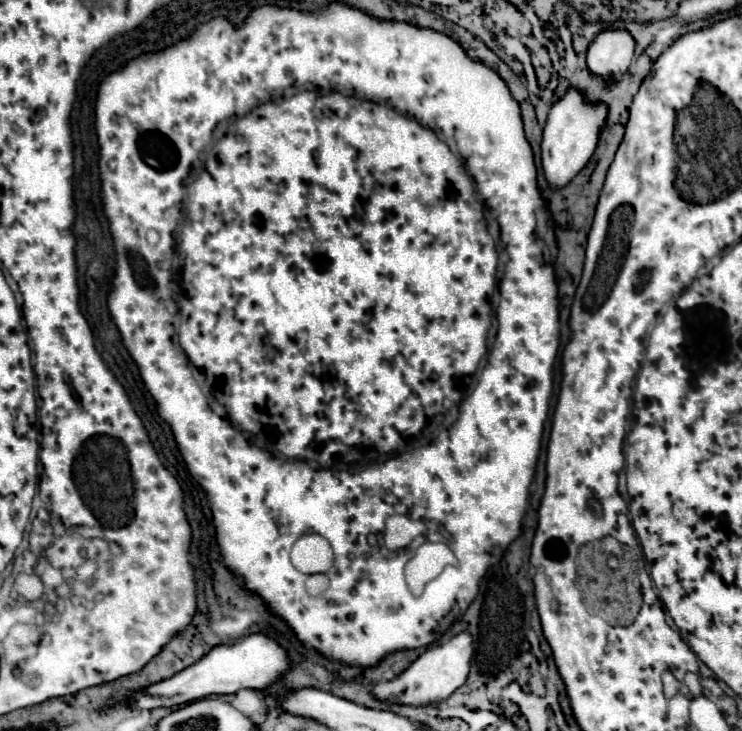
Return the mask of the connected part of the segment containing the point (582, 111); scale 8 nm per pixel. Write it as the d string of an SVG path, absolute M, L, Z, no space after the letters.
M570 86L566 94L552 104L542 138L542 170L550 186L566 186L592 158L600 132L606 126L608 106L604 102L588 102L584 92Z

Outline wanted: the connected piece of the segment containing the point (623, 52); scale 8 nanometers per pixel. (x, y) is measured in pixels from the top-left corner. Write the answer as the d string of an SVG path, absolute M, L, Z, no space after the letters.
M602 30L588 48L588 68L614 82L628 70L634 52L636 40L628 30Z

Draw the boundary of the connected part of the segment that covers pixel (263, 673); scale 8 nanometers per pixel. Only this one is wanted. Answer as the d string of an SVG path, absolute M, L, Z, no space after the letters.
M258 632L258 634L246 636L238 644L216 646L200 662L184 668L182 672L166 680L160 680L156 684L150 684L142 690L132 692L128 698L128 704L130 708L138 708L138 710L156 710L156 708L172 708L180 704L190 704L210 694L234 694L240 688L262 690L270 682L274 682L280 674L284 674L286 668L288 668L286 652L272 638Z

